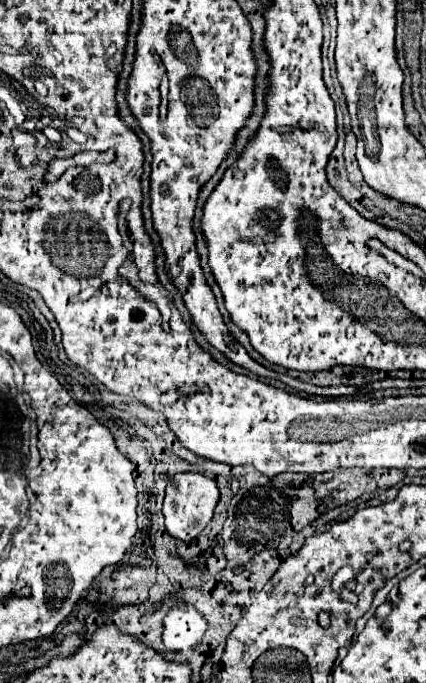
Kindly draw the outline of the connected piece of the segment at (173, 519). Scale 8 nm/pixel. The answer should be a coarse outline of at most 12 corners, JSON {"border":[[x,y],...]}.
{"border":[[177,473],[163,501],[171,537],[193,541],[213,517],[217,483]]}

